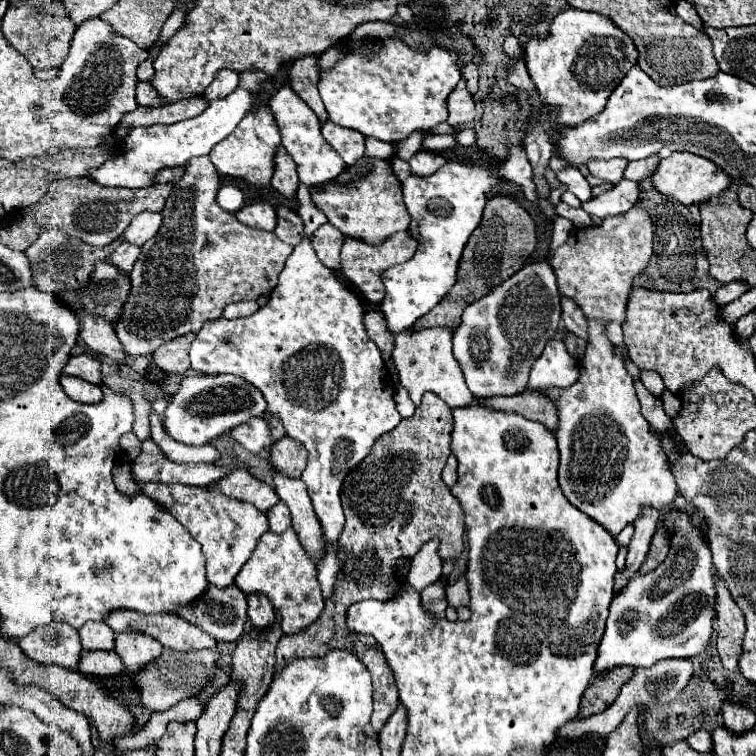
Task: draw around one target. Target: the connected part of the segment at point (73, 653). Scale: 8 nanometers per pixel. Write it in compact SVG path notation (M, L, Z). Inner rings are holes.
M53 623L51 627L37 627L31 635L23 637L19 641L19 647L31 661L43 663L43 665L61 665L67 669L77 669L79 653L81 653L81 641L79 633L65 625L65 623Z

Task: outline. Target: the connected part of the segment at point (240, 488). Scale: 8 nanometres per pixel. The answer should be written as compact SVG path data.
M245 469L233 471L229 477L223 477L221 481L217 481L215 487L221 489L221 493L225 493L229 497L253 503L261 511L269 511L279 501L275 489L271 485L255 479Z

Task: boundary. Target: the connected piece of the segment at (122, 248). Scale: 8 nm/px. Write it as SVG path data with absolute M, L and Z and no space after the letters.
M121 243L109 257L111 265L115 265L117 269L121 269L123 273L131 273L137 257L139 257L139 247L137 245L129 245L129 243Z

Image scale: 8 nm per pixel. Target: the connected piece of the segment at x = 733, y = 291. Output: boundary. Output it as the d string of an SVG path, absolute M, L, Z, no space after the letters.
M735 281L735 283L723 285L723 287L719 287L719 289L713 293L713 303L715 303L715 305L727 305L729 301L741 297L745 291L747 291L747 289L741 285L741 281L739 281L739 283Z

